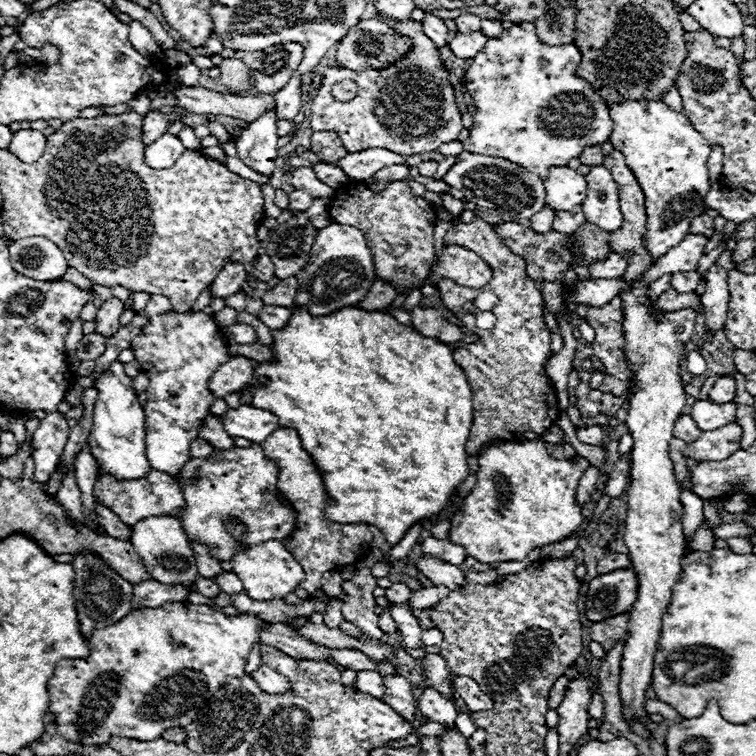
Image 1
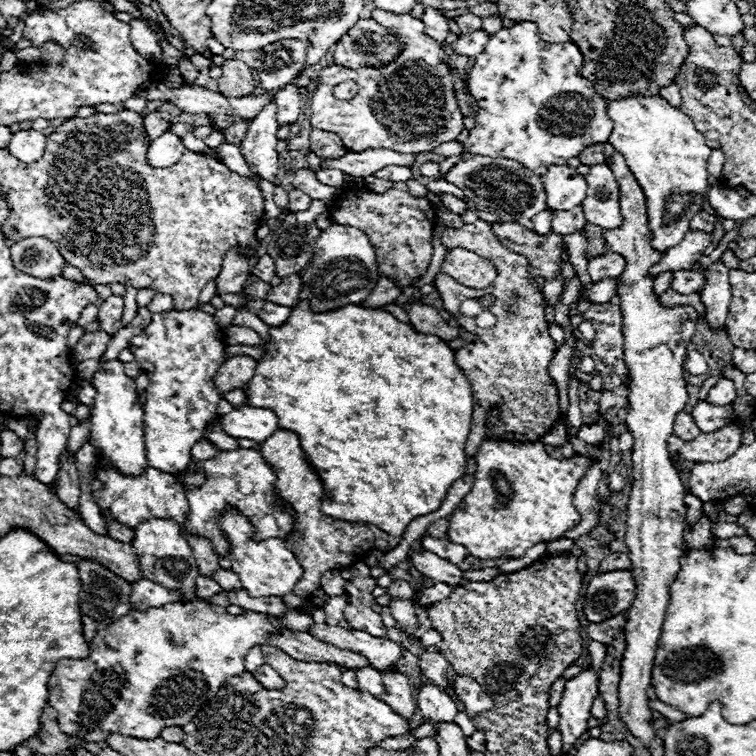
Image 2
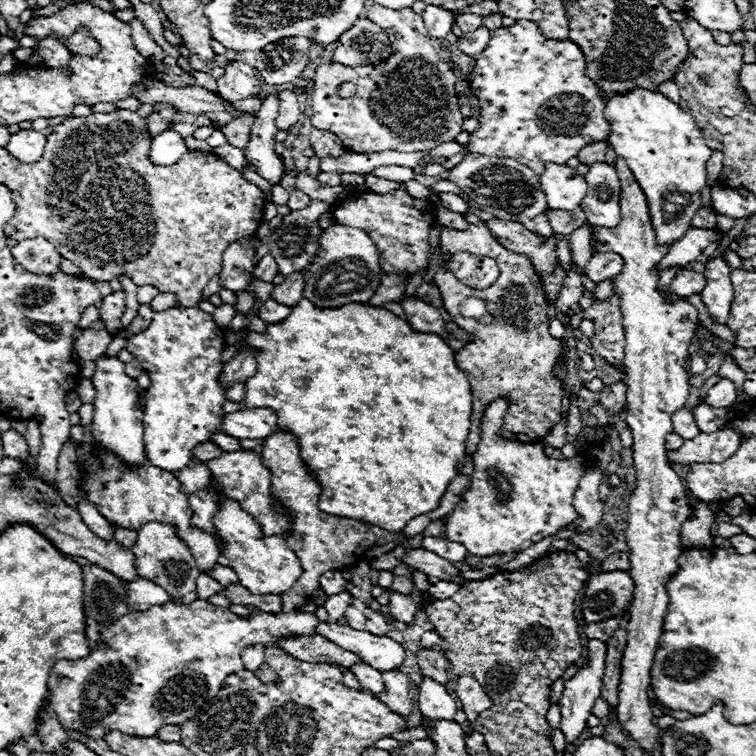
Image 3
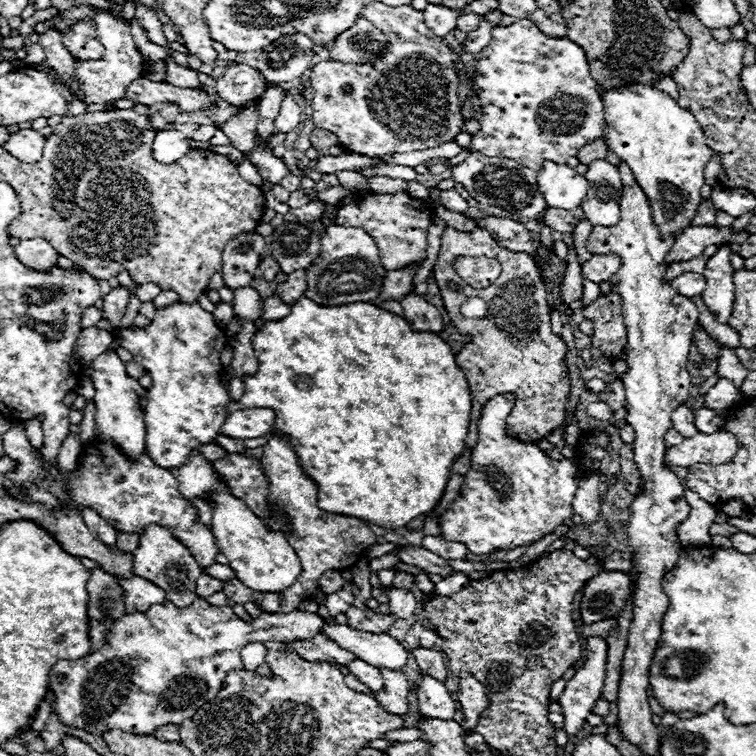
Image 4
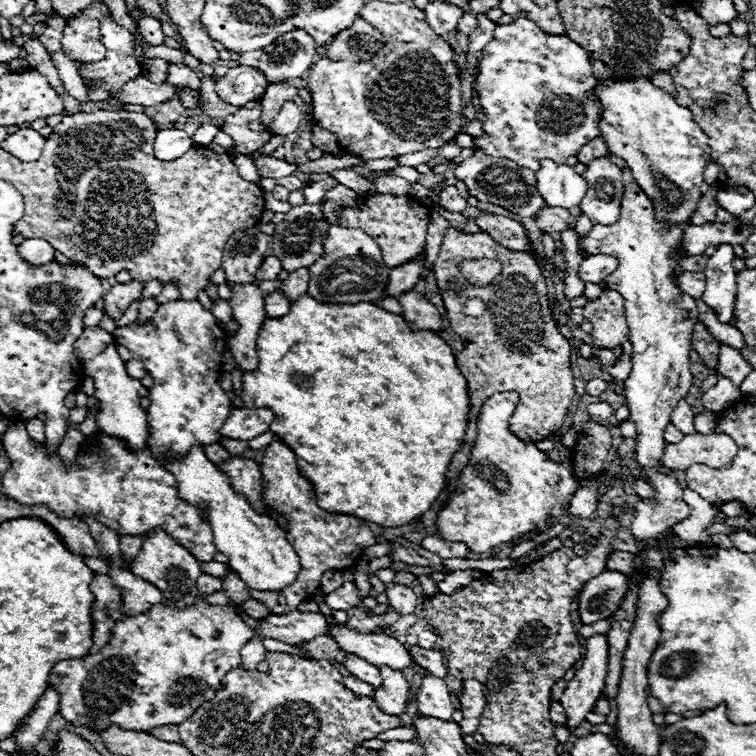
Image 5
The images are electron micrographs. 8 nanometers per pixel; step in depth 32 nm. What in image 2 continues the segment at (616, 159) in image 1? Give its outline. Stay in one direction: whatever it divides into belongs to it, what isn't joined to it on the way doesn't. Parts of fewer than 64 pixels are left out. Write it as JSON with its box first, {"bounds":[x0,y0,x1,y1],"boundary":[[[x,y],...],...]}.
{"bounds":[606,152,698,746],"boundary":[[[614,152],[606,164],[612,168],[620,186],[622,226],[620,230],[606,232],[606,250],[618,252],[626,258],[626,270],[618,278],[618,296],[622,300],[624,316],[624,362],[630,370],[628,376],[628,416],[626,426],[634,436],[632,446],[632,484],[628,496],[626,518],[626,546],[632,560],[632,572],[636,578],[636,600],[628,610],[626,624],[626,650],[622,656],[620,678],[620,718],[626,728],[640,738],[646,746],[654,740],[650,726],[652,712],[648,710],[646,688],[652,680],[652,664],[658,648],[662,620],[670,602],[670,584],[680,572],[680,556],[684,554],[684,516],[686,506],[682,502],[684,486],[678,478],[674,464],[668,456],[668,438],[672,436],[674,416],[684,410],[688,392],[682,376],[682,364],[686,360],[686,346],[690,344],[696,328],[698,312],[692,306],[662,308],[658,296],[652,294],[654,280],[648,278],[648,270],[662,258],[650,246],[646,198],[638,186],[634,174],[624,162],[624,156]]]}

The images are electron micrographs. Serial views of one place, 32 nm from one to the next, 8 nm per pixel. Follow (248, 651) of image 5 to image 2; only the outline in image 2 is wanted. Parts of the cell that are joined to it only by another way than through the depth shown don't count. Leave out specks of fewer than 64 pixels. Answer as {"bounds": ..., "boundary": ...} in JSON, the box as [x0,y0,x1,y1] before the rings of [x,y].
{"bounds":[246,646,264,672],"boundary":[[[254,646],[254,648],[246,654],[246,672],[254,672],[254,670],[258,670],[262,664],[264,664],[264,660],[262,660],[262,650],[260,650],[260,646]]]}

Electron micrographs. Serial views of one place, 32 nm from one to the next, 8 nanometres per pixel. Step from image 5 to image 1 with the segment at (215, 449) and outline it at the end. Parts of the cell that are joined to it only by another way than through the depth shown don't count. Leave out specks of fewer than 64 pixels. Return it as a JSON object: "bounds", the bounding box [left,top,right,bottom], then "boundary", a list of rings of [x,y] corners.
{"bounds":[190,438,214,458],"boundary":[[[198,438],[190,444],[190,456],[194,456],[194,458],[206,458],[212,452],[214,452],[214,448],[210,444],[206,444],[206,440],[202,440],[202,438]]]}

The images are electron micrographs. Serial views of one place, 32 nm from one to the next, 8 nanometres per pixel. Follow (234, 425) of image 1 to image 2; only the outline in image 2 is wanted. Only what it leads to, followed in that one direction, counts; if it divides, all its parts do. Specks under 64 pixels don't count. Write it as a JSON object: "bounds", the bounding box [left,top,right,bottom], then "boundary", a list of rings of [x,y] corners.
{"bounds":[220,406,278,442],"boundary":[[[240,406],[220,418],[222,428],[232,438],[248,438],[254,442],[266,440],[278,430],[278,418],[272,410]]]}

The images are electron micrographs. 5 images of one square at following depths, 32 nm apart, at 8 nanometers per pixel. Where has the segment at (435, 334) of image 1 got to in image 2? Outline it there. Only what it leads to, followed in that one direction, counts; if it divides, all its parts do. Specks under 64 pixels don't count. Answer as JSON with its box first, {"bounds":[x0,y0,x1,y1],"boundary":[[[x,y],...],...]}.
{"bounds":[404,304,458,342],"boundary":[[[404,304],[404,310],[410,316],[410,324],[416,328],[420,334],[432,334],[440,336],[440,340],[450,342],[458,338],[458,328],[452,328],[436,308],[424,306],[424,304]]]}

